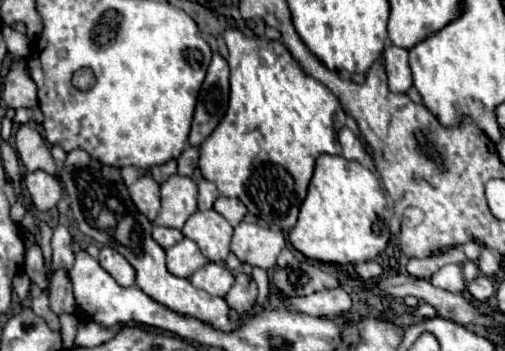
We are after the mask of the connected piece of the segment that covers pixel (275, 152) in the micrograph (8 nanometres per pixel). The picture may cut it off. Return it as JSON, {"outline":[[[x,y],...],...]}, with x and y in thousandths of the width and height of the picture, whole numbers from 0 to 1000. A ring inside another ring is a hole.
{"outline":[[[467,83],[444,88],[444,117],[455,145],[455,288],[451,316],[432,350],[432,362],[396,413],[396,493],[408,516],[420,516],[436,556],[471,561],[495,607],[531,641],[554,641],[558,658],[574,658],[586,635],[590,595],[606,561],[606,538],[622,487],[622,459],[638,436],[673,442],[673,407],[665,407],[665,373],[681,356],[685,322],[677,316],[669,282],[634,231],[610,219],[590,179],[578,168],[570,140],[543,117],[483,105]],[[515,140],[539,140],[543,168],[531,174],[515,162]]]}

